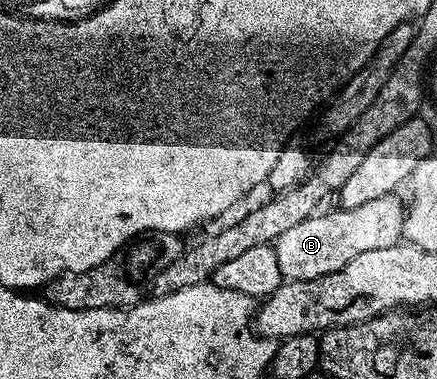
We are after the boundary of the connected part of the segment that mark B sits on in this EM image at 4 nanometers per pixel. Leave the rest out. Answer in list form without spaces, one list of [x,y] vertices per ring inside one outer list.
[[[390,195],[371,199],[371,203],[363,203],[359,207],[350,209],[334,208],[334,213],[318,212],[312,217],[303,219],[303,223],[295,223],[295,227],[290,227],[288,231],[283,231],[273,242],[274,257],[277,260],[277,267],[285,281],[310,281],[319,279],[328,273],[339,271],[355,255],[363,255],[363,251],[379,251],[379,247],[391,247],[402,240],[405,228],[405,210],[400,196]]]

